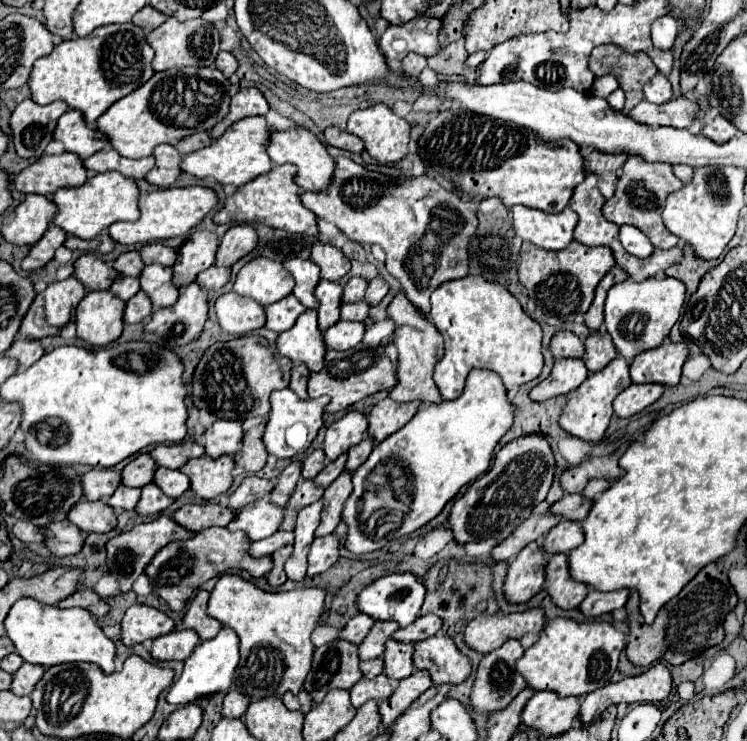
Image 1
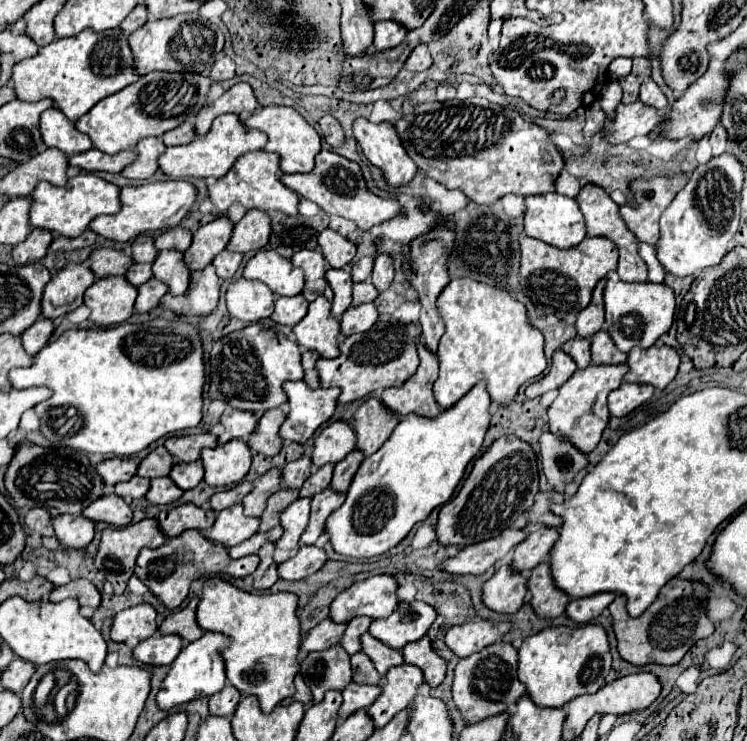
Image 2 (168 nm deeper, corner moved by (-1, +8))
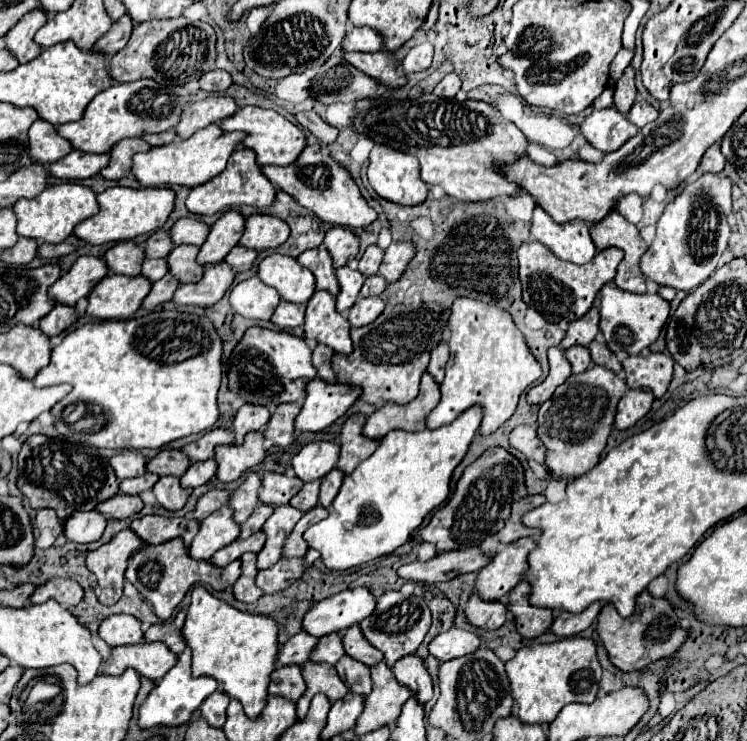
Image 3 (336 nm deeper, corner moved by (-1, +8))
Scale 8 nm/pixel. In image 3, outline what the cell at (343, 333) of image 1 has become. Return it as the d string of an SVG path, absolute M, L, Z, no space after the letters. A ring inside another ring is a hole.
M379 296L361 298L361 300L357 300L357 302L353 304L353 308L349 310L347 320L349 320L349 324L351 324L353 328L361 328L361 326L371 324L371 322L383 312L383 308L385 308L385 304L383 304L383 300L381 300Z

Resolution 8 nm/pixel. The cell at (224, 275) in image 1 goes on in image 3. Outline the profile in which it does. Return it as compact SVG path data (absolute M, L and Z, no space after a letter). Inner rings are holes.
M235 246L225 256L225 262L233 268L233 272L245 272L245 270L251 268L251 264L255 262L255 258L257 258L255 250L249 250L249 248L243 248L243 246Z

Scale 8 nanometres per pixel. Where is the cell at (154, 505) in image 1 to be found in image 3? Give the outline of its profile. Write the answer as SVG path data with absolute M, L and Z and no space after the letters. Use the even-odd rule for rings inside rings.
M163 476L159 478L159 482L153 486L153 494L157 498L157 502L165 508L165 510L179 510L185 506L191 490L185 490L179 486L179 478L177 476Z

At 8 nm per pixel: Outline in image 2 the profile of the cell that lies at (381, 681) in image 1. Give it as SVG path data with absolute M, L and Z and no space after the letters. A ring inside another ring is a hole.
M351 682L343 690L343 704L339 708L339 718L345 720L355 710L371 706L379 694L381 694L381 686L369 686L369 684L355 684L355 682Z

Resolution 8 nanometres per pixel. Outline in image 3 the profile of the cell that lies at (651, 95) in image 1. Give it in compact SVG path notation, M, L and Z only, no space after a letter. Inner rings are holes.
M639 98L639 100L633 104L633 108L629 110L629 118L633 118L633 122L635 122L639 128L643 128L645 124L653 122L657 116L659 116L659 110L653 108L653 106L651 106L647 100L643 100L643 98Z

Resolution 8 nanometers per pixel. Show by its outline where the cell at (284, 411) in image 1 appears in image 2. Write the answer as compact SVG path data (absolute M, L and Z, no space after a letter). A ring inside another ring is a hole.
M303 380L285 382L283 390L289 396L291 414L287 416L279 430L281 438L305 444L313 436L313 432L333 416L341 390L337 388L311 390Z

